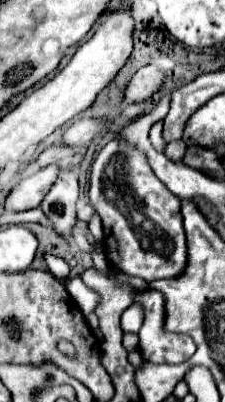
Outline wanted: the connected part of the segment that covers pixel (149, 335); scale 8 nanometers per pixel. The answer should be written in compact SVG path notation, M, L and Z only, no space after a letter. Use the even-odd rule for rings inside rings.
M155 290L137 291L134 303L143 307L145 319L139 329L139 353L151 363L183 363L195 353L189 335L163 333L163 297Z

